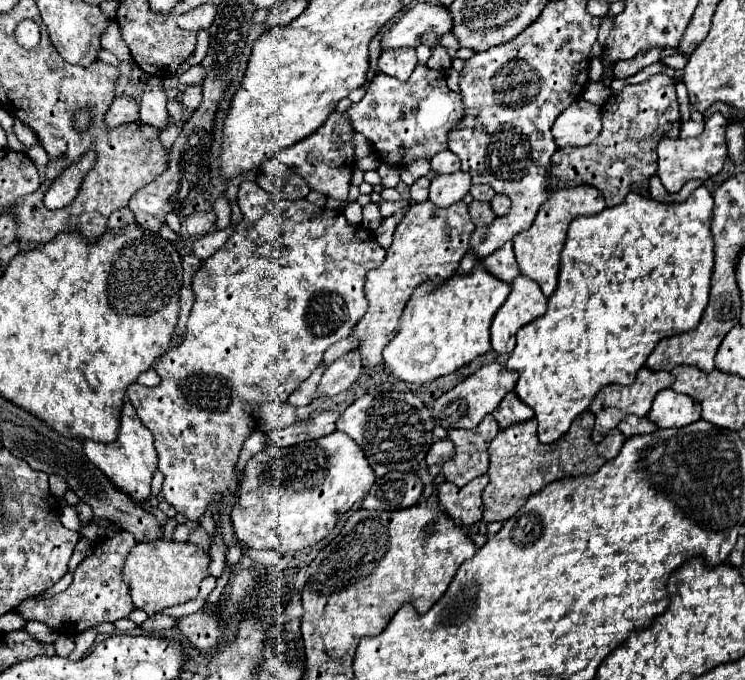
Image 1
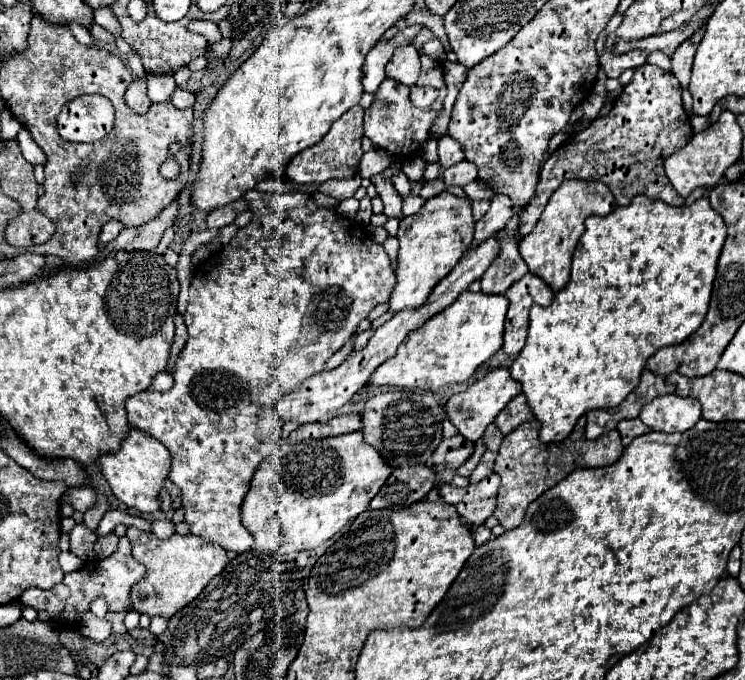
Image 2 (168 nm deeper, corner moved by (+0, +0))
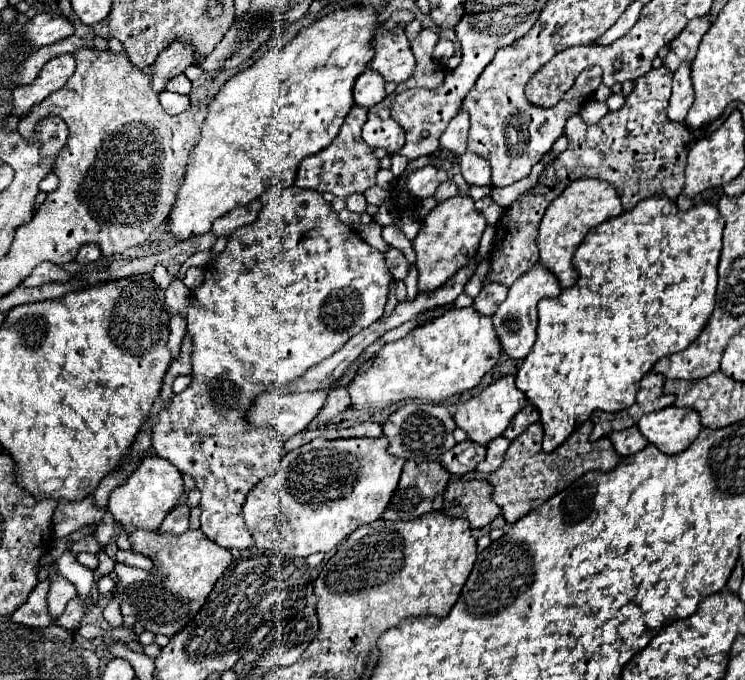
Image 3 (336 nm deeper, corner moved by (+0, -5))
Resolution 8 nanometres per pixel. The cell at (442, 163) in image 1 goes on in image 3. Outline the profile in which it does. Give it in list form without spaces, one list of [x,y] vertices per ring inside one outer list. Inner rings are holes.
[[[459,110],[457,116],[449,122],[445,134],[441,136],[441,150],[453,152],[455,156],[465,154],[465,150],[467,150],[467,132],[469,132],[469,114]]]

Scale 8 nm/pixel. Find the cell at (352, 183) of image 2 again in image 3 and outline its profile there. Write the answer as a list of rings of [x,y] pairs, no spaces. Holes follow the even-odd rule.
[[[353,194],[353,196],[349,196],[349,198],[347,198],[347,210],[357,212],[357,214],[365,214],[367,202],[365,202],[363,194]]]

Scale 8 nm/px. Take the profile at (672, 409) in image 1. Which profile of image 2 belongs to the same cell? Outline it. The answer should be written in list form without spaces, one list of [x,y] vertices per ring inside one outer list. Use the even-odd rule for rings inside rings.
[[[663,395],[645,405],[639,419],[655,431],[683,433],[701,419],[701,405],[693,397]]]

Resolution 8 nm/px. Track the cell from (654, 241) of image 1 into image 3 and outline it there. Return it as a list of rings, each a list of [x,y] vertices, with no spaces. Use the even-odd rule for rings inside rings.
[[[651,196],[585,236],[573,258],[579,280],[575,286],[563,288],[557,298],[539,302],[537,342],[515,376],[517,388],[541,414],[545,452],[559,448],[595,410],[619,412],[629,408],[641,378],[651,372],[653,364],[663,356],[681,352],[699,336],[715,308],[723,228],[725,220],[713,204],[695,204],[683,212],[667,196]]]

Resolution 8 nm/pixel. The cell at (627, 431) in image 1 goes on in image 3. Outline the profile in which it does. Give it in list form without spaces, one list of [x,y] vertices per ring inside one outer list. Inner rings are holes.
[[[637,426],[627,428],[627,430],[621,430],[621,432],[611,432],[609,438],[613,440],[613,446],[615,446],[615,450],[617,450],[619,456],[635,454],[641,448],[647,446],[647,438],[639,432]]]

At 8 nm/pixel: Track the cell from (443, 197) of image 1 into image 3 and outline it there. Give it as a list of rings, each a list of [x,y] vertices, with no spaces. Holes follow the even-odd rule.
[[[467,150],[465,156],[461,156],[461,172],[463,172],[463,178],[467,180],[467,184],[475,184],[475,186],[491,184],[489,162],[485,162],[485,158],[477,156],[475,152]]]

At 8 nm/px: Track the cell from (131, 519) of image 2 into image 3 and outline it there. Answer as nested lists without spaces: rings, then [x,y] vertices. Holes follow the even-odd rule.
[[[187,504],[177,506],[173,512],[167,514],[167,518],[163,520],[163,524],[157,532],[171,532],[171,534],[187,532],[189,530],[189,514],[191,514],[191,508]]]

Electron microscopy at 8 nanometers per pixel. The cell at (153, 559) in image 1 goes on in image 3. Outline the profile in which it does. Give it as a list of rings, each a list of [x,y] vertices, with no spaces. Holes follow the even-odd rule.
[[[137,530],[129,536],[129,542],[133,544],[135,552],[153,556],[153,568],[147,580],[127,586],[125,594],[121,596],[121,614],[133,616],[145,626],[145,630],[165,634],[169,638],[181,632],[181,628],[193,620],[213,590],[213,584],[233,560],[227,548],[213,544],[201,530],[187,530],[183,534]]]

